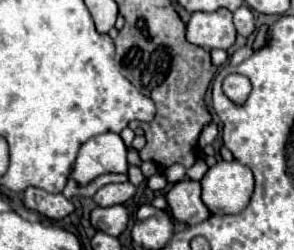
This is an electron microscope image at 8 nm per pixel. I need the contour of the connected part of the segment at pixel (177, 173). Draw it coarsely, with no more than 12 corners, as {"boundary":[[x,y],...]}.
{"boundary":[[173,164],[165,168],[169,184],[177,184],[185,178],[185,166]]}

